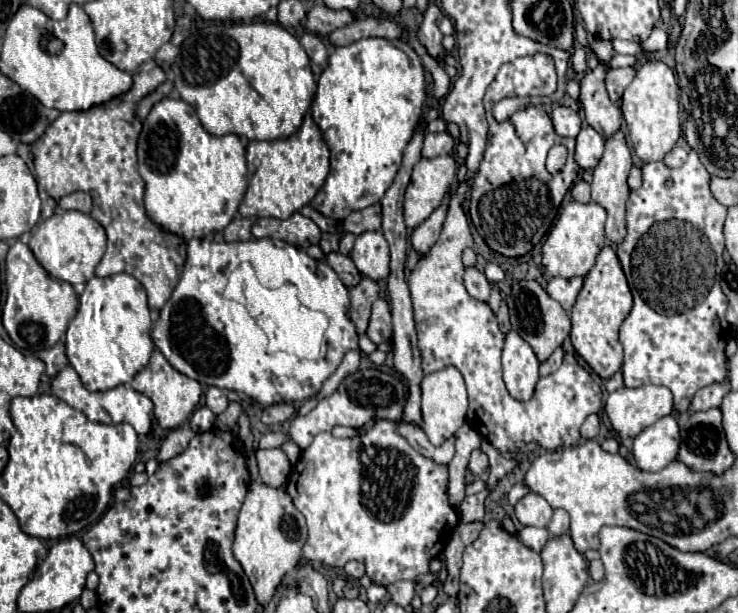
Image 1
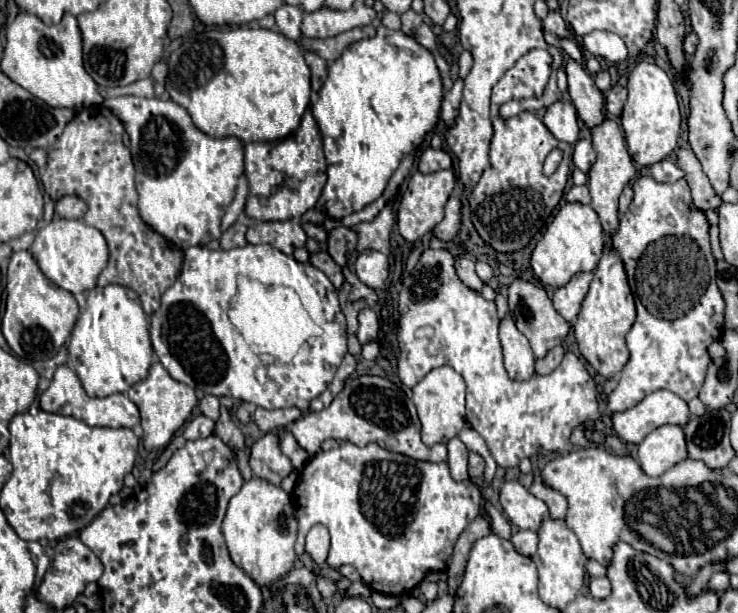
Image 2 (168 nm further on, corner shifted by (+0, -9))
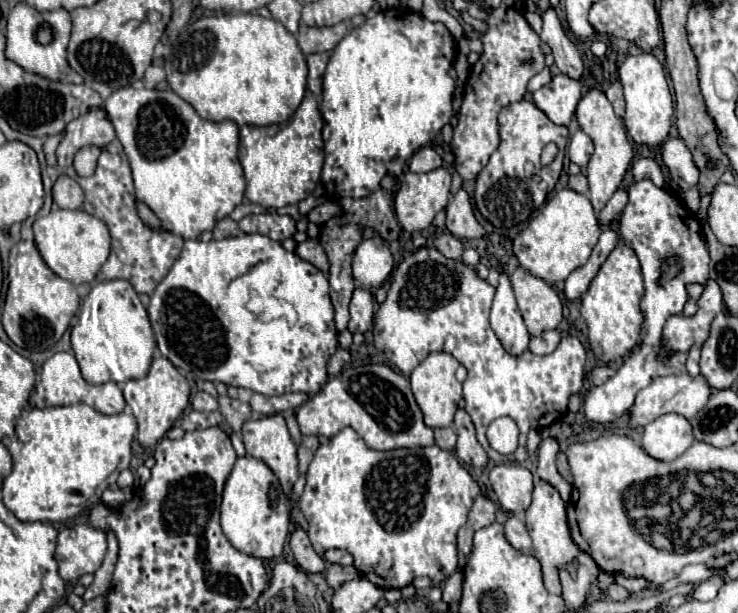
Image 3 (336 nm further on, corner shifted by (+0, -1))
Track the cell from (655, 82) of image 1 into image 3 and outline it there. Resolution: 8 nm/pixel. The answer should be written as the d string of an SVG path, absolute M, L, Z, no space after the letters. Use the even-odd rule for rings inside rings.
M647 52L637 56L627 56L625 62L619 66L619 80L623 84L625 102L627 102L627 110L623 116L627 134L635 142L647 144L647 146L655 146L667 140L671 118L673 118L673 98L671 98L667 76L661 62Z

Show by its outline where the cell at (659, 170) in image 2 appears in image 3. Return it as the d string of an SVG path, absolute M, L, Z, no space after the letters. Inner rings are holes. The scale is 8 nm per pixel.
M639 158L639 160L635 160L633 166L631 166L631 174L633 174L635 182L643 180L643 178L649 178L659 188L663 188L665 182L667 182L665 176L663 176L663 172L661 172L661 166L655 160L651 160L651 158Z

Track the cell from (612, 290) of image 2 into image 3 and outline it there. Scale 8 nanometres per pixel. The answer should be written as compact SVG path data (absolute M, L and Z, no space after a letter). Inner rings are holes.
M621 240L601 266L599 274L593 278L581 302L581 316L589 330L589 344L595 356L601 358L603 362L611 362L629 354L631 348L639 342L639 334L643 328L643 312L639 308L641 298L643 274L639 260L633 248Z

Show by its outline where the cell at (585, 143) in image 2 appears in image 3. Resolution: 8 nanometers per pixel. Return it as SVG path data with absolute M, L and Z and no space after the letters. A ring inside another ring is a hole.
M577 130L571 136L567 154L569 154L569 160L571 162L575 162L577 166L581 166L581 170L585 170L591 154L593 154L593 142L591 142L591 138L583 130Z

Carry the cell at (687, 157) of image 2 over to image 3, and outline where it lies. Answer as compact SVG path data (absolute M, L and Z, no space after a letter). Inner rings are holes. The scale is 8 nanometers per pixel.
M669 138L661 144L661 160L669 170L673 182L679 184L681 190L689 190L697 186L699 172L695 172L695 164L691 160L691 152L679 138Z

